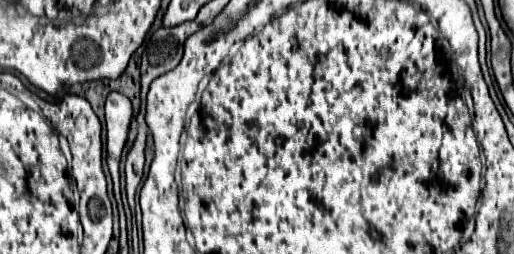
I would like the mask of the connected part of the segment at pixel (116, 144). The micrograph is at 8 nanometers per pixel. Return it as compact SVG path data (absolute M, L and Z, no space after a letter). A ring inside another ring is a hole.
M112 92L106 100L106 130L108 130L108 170L114 182L114 194L120 194L120 160L124 146L128 142L128 132L132 124L132 102L118 94Z

